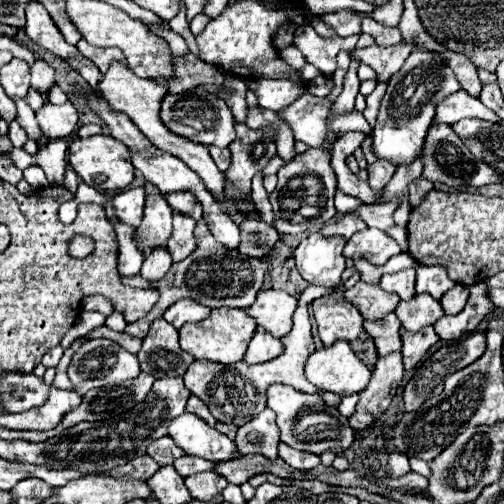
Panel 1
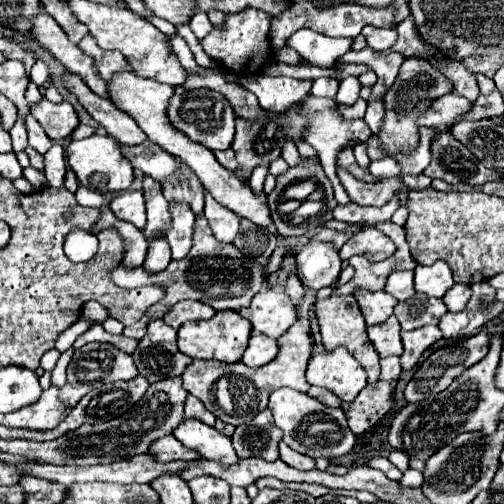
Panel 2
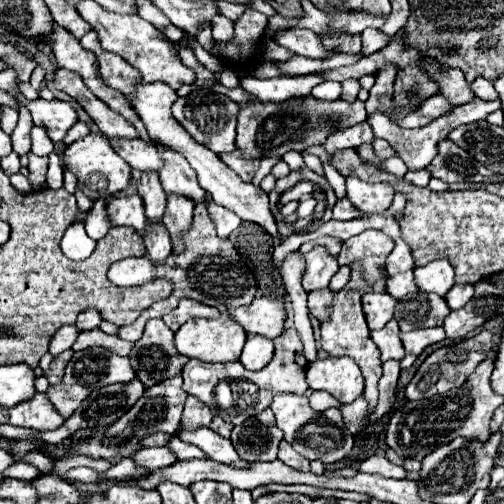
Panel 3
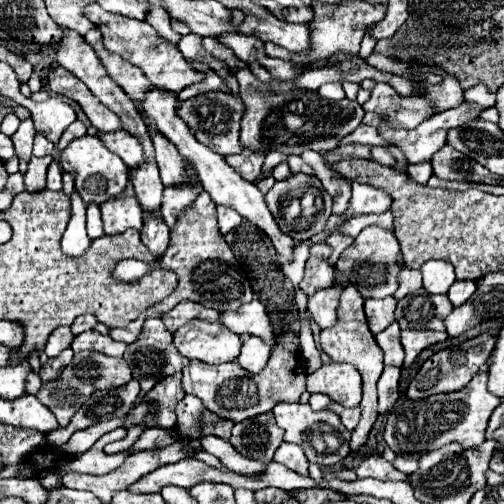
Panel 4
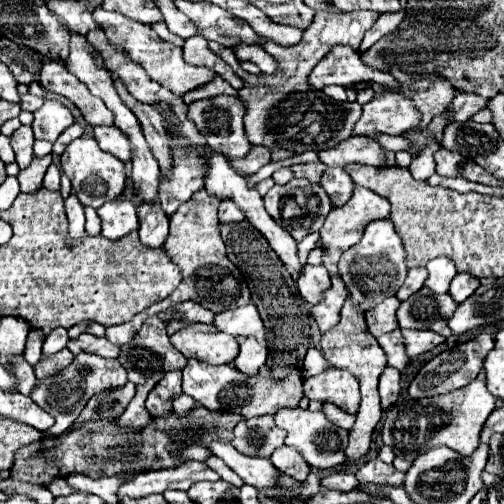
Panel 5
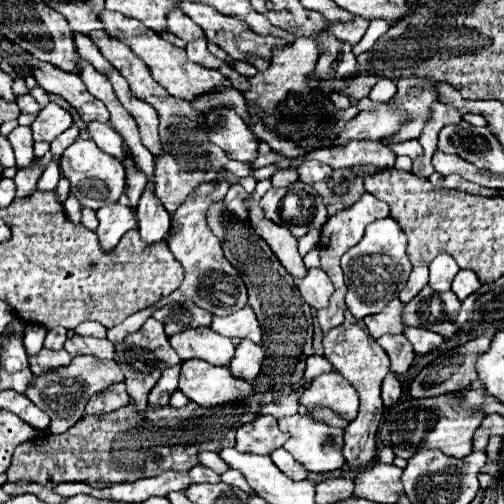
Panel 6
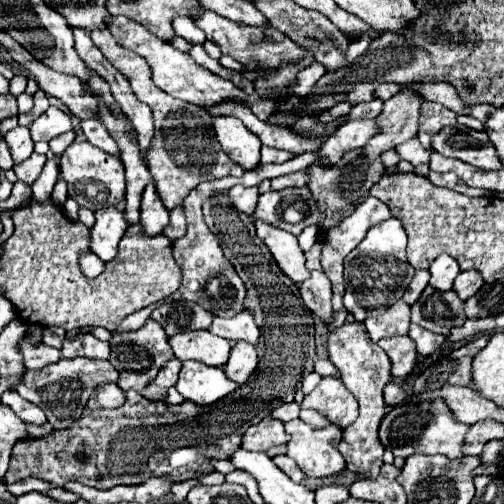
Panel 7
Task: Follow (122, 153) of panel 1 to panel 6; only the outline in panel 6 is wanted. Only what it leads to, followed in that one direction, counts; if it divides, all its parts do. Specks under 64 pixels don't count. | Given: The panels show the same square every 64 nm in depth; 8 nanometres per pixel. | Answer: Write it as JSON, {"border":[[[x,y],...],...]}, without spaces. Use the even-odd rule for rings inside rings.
{"border":[[[76,140],[74,144],[70,144],[60,158],[60,170],[62,170],[62,176],[68,178],[70,192],[78,198],[78,202],[92,210],[98,210],[104,204],[118,202],[126,186],[124,164],[114,156],[108,156],[106,152],[96,148],[92,140]]]}

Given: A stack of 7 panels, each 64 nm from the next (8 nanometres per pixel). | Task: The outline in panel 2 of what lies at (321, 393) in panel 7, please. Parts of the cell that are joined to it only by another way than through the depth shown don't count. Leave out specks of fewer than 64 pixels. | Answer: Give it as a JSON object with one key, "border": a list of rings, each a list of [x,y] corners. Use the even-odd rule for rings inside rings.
{"border":[[[336,348],[324,354],[312,354],[306,370],[306,380],[336,394],[342,402],[352,402],[366,386],[366,372],[346,348]]]}

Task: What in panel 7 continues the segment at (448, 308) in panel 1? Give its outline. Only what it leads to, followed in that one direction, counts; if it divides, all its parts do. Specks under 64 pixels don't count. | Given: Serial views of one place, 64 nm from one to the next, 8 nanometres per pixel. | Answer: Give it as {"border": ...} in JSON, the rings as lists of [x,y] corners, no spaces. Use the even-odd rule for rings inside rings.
{"border":[[[466,270],[466,272],[458,274],[458,278],[454,282],[454,290],[460,296],[460,300],[468,300],[470,296],[474,296],[482,288],[482,284],[484,284],[484,280],[482,280],[480,272]]]}

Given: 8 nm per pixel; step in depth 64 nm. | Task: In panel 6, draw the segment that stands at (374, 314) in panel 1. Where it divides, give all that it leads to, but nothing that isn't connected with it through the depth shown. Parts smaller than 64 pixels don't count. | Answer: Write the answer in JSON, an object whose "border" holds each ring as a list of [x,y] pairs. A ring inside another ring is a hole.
{"border":[[[394,298],[392,302],[386,304],[386,308],[380,314],[366,316],[364,324],[370,336],[378,340],[384,334],[402,334],[406,328],[406,324],[402,322],[402,312],[404,312],[404,304],[398,298]]]}

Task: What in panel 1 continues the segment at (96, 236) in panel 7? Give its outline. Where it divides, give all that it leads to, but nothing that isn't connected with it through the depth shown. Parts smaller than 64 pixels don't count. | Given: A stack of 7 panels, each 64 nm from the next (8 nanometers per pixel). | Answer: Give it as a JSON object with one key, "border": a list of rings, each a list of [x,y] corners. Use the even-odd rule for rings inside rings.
{"border":[[[126,188],[122,194],[112,198],[112,206],[120,222],[130,226],[140,226],[144,216],[144,188]]]}

